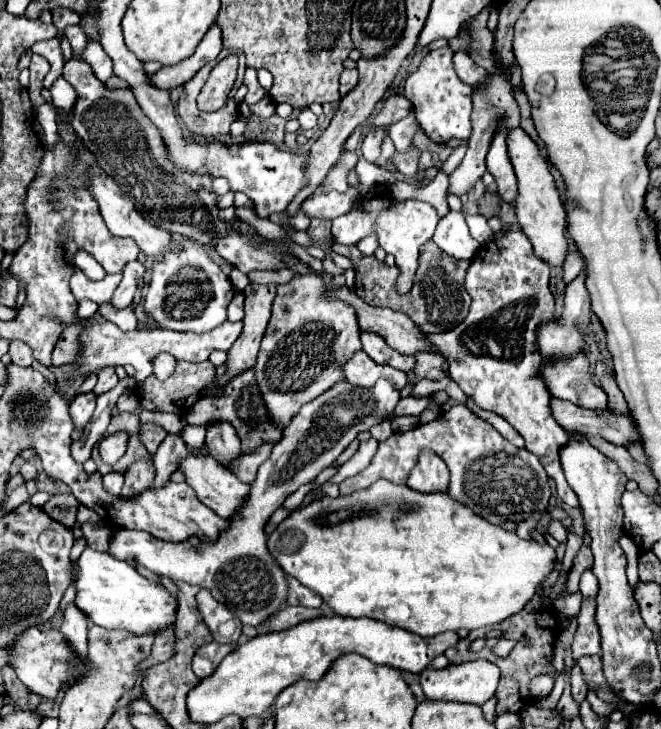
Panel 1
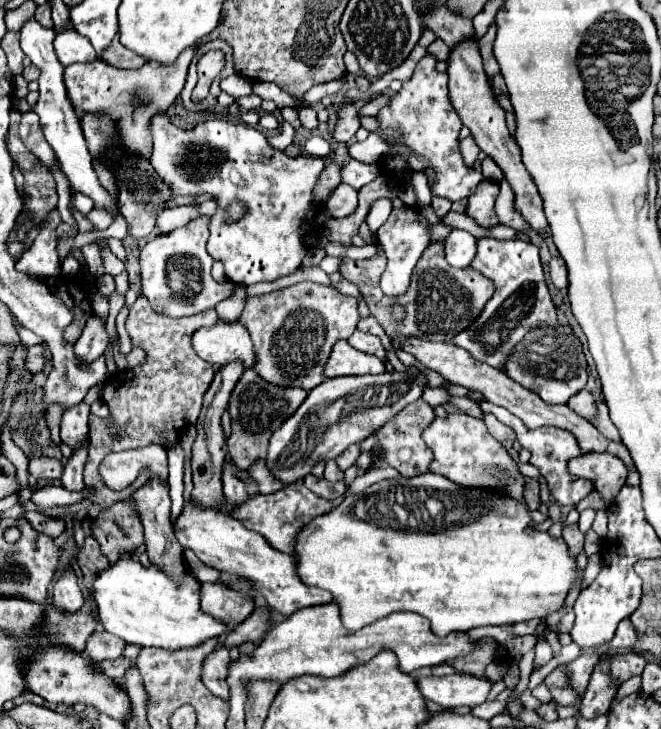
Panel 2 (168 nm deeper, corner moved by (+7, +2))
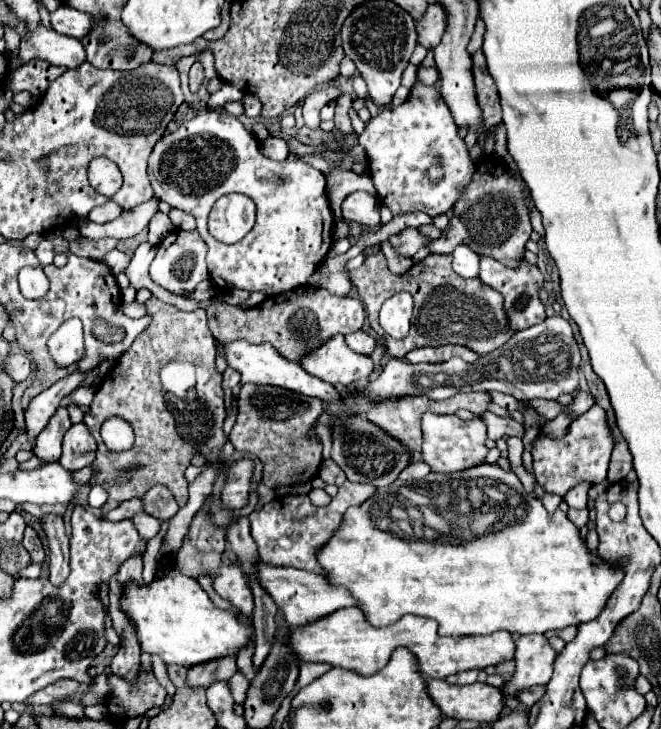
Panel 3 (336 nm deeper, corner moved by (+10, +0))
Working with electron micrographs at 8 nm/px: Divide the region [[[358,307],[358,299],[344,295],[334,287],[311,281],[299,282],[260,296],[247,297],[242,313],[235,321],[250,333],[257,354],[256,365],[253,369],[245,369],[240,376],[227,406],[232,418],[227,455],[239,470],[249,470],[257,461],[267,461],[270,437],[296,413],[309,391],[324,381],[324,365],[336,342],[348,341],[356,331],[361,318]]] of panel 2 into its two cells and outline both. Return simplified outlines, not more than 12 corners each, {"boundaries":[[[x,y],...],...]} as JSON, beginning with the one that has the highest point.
{"boundaries":[[[305,281],[247,297],[253,370],[310,391],[361,318],[358,299]],[[245,369],[227,408],[227,455],[267,461],[270,437],[309,391]]]}

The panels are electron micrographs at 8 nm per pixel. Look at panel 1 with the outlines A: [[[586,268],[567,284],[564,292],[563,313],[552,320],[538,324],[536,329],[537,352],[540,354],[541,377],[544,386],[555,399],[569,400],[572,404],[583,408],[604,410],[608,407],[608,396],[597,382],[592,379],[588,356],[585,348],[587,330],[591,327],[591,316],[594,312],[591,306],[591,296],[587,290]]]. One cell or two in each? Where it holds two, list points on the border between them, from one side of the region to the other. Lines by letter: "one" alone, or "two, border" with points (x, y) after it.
A: two, border (584, 352), (580, 351), (566, 360), (555, 361), (547, 366), (542, 373)

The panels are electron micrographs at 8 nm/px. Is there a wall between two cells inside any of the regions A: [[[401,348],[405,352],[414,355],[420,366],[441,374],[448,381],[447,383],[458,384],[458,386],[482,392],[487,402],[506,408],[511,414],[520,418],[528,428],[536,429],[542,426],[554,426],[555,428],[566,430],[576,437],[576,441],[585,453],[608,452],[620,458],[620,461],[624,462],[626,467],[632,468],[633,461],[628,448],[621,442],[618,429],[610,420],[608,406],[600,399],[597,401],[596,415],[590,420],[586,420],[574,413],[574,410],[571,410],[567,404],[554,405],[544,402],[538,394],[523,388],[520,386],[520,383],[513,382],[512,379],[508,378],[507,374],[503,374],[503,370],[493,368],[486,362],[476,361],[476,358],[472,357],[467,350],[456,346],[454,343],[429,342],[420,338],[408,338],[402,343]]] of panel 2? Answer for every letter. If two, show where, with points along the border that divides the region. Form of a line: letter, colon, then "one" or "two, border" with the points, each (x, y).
A: two, border (588, 421), (605, 437), (620, 441)

